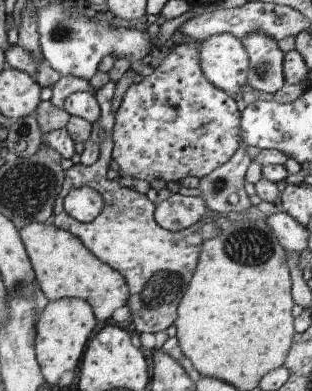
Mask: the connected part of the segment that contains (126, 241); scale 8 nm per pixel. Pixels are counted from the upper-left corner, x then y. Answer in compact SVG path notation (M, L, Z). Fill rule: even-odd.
M102 146L98 160L90 166L81 163L73 164L65 172L64 183L60 194L54 201L51 217L53 225L65 229L82 239L83 245L91 250L102 262L118 270L126 278L130 287L129 309L135 318L135 331L154 333L163 331L177 319L178 305L186 295L186 289L197 271L198 260L201 257L203 244L213 239L222 228L216 226L220 217L213 213L213 217L198 221L187 229L171 232L160 226L157 219L153 219L153 201L149 201L146 194L131 191L122 186L118 179L107 179L107 169L112 160L112 147ZM79 187L95 189L105 201L103 211L93 221L80 222L64 209L64 199L71 189Z

